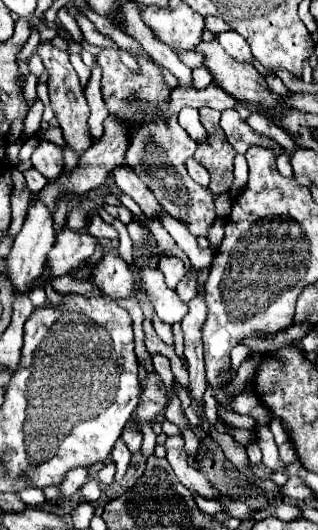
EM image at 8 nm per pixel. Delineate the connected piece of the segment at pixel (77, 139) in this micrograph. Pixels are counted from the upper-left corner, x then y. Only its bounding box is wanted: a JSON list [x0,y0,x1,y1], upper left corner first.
[38,43,94,155]

